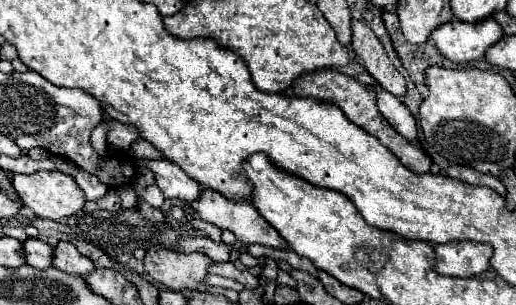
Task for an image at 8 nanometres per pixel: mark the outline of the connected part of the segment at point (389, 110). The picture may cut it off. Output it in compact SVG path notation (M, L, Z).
M377 84L373 86L375 92L377 92L377 106L379 110L383 112L385 120L389 120L389 124L403 136L407 138L409 142L415 142L419 144L417 140L417 120L415 116L411 114L411 110L393 94L389 94L387 90L379 88Z

